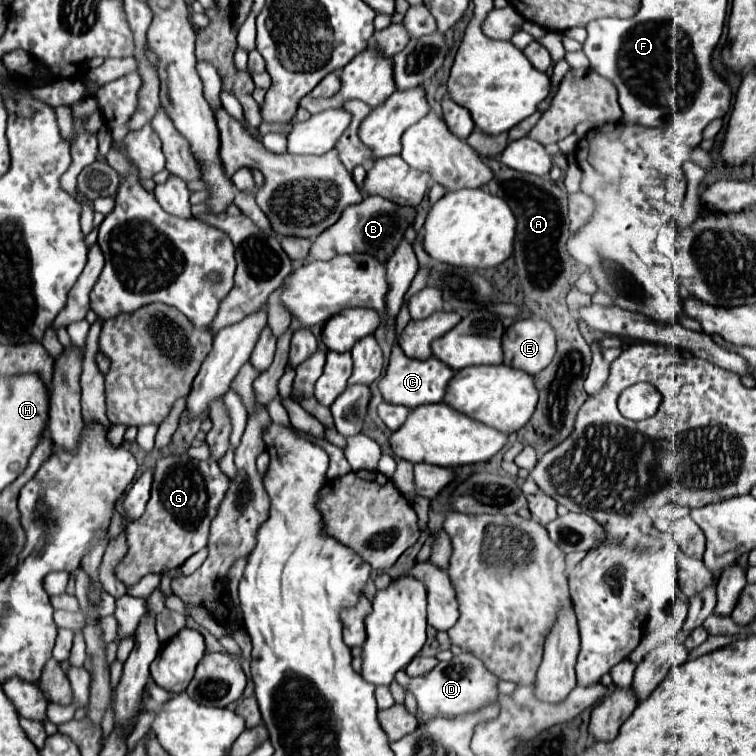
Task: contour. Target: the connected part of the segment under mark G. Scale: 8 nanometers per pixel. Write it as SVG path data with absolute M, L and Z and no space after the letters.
M222 397L220 401L212 401L210 419L214 427L206 435L206 441L212 449L208 461L196 461L190 459L186 453L182 453L182 455L164 457L156 463L152 497L146 505L144 515L126 527L128 553L114 569L116 579L122 581L126 587L132 587L148 573L166 573L170 569L176 569L198 549L206 547L210 521L230 485L230 479L218 467L220 457L230 447L228 437L232 431L228 409Z

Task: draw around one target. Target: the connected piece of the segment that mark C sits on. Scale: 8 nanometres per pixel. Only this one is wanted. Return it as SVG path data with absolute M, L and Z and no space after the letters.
M394 345L388 369L386 369L384 377L380 379L378 387L380 387L380 393L386 403L398 403L398 405L414 409L418 405L426 405L426 403L440 403L444 397L444 391L446 391L446 383L452 379L452 375L454 375L454 371L448 369L448 365L444 365L434 356L426 361L418 361L418 359L406 357L400 351L400 347Z

